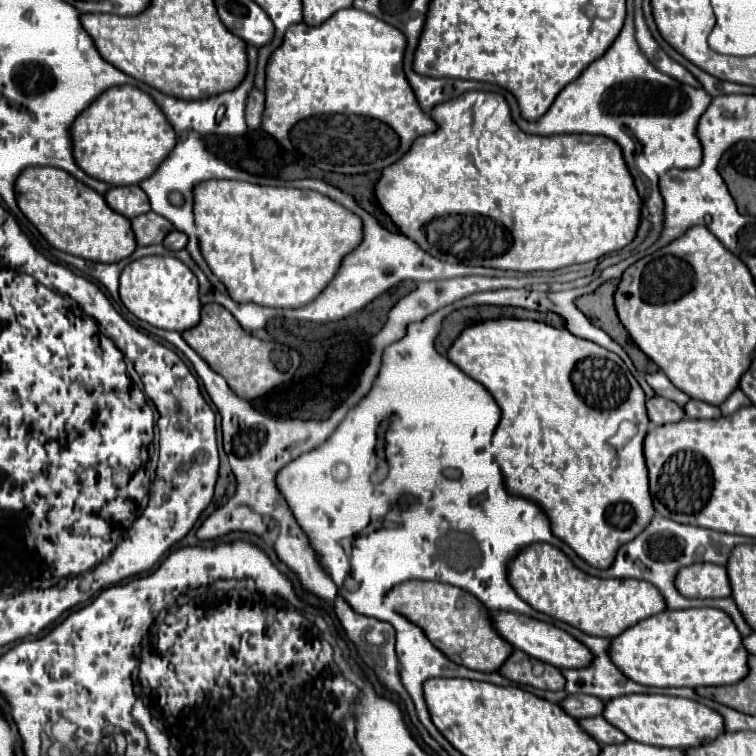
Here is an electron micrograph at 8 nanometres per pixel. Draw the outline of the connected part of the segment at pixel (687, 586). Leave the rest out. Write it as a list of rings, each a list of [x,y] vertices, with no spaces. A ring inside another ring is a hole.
[[[691,564],[679,568],[675,588],[687,598],[727,598],[731,584],[727,570],[717,564]]]

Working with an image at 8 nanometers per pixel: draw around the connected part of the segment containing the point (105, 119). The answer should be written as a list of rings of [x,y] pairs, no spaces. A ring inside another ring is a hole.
[[[123,84],[107,88],[71,124],[75,164],[91,178],[113,186],[139,184],[175,146],[175,132],[149,94]]]

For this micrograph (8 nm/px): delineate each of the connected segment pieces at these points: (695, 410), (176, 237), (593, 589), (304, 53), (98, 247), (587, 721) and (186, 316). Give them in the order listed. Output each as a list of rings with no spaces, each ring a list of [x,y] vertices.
[[[689,400],[685,406],[685,418],[719,418],[721,412],[717,406],[701,402],[701,400]]]
[[[171,230],[171,232],[165,236],[163,246],[165,246],[167,250],[181,250],[181,248],[187,246],[187,236],[185,236],[183,232],[179,232],[179,230]]]
[[[531,544],[513,556],[507,564],[509,584],[521,600],[537,612],[553,616],[565,624],[579,628],[591,636],[615,638],[629,626],[647,616],[665,610],[659,590],[643,580],[603,580],[589,576],[573,566],[573,562],[551,544]]]
[[[357,8],[339,10],[313,28],[303,22],[293,24],[265,68],[265,110],[261,128],[287,152],[311,160],[325,172],[361,174],[367,170],[383,170],[397,162],[417,136],[437,130],[431,116],[419,108],[403,74],[403,50],[405,38],[397,28]]]
[[[25,168],[15,180],[15,200],[41,236],[61,252],[91,262],[119,262],[137,248],[131,222],[111,210],[101,194],[59,168]]]
[[[591,716],[591,718],[581,718],[579,726],[593,738],[597,740],[601,746],[605,744],[619,744],[625,742],[627,738],[623,734],[619,734],[619,730],[615,730],[615,726],[611,726],[609,722],[605,722],[601,716]]]
[[[145,256],[129,262],[119,276],[119,296],[131,314],[155,328],[183,332],[193,328],[201,318],[197,278],[173,256]]]

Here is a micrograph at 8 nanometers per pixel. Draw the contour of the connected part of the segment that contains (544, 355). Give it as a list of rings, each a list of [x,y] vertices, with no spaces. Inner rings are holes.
[[[517,318],[485,320],[481,324],[475,324],[475,326],[465,328],[459,334],[459,338],[451,344],[451,348],[447,352],[447,358],[455,366],[459,366],[467,376],[471,376],[479,384],[483,384],[489,390],[489,394],[495,398],[495,402],[499,404],[499,408],[501,408],[501,422],[497,424],[495,434],[493,434],[493,440],[487,446],[487,454],[491,456],[493,464],[499,464],[507,492],[509,494],[515,494],[515,496],[523,496],[523,498],[535,502],[545,512],[545,516],[549,518],[551,532],[559,540],[563,540],[567,546],[571,546],[575,550],[575,554],[579,558],[583,558],[589,566],[609,568],[611,562],[615,560],[615,554],[617,554],[619,546],[627,544],[631,538],[635,538],[637,534],[641,534],[641,530],[647,526],[647,522],[651,522],[651,518],[655,514],[653,502],[651,502],[651,496],[649,496],[649,490],[647,490],[647,466],[645,466],[645,458],[643,458],[643,438],[645,438],[647,426],[649,426],[649,418],[647,418],[647,410],[645,410],[645,394],[643,394],[641,386],[637,384],[637,380],[627,370],[625,362],[617,354],[613,354],[613,352],[597,346],[595,342],[581,340],[581,338],[573,336],[571,332],[567,332],[563,328],[553,328],[553,326],[547,326],[543,322],[517,320]],[[623,420],[635,422],[637,428],[639,428],[639,434],[625,448],[615,450],[615,448],[611,448],[607,444],[607,438],[611,438],[617,432],[617,426]]]

